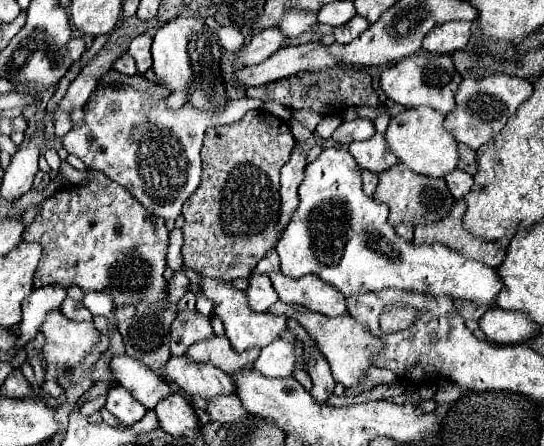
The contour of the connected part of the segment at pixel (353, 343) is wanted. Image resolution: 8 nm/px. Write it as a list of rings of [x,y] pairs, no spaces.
[[[276,301],[268,311],[274,315],[286,315],[288,319],[298,321],[308,331],[308,335],[316,341],[322,355],[328,357],[328,363],[330,363],[336,383],[342,383],[344,387],[360,385],[360,379],[366,375],[368,367],[372,367],[372,351],[380,349],[380,345],[382,345],[382,341],[374,339],[362,323],[356,323],[356,319],[352,319],[352,315],[326,317],[322,313],[314,313],[300,305],[286,305],[282,301]]]

